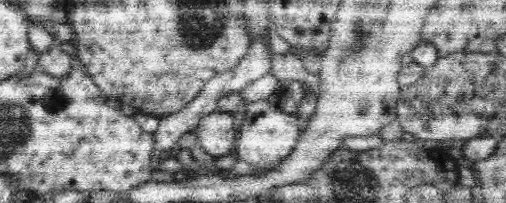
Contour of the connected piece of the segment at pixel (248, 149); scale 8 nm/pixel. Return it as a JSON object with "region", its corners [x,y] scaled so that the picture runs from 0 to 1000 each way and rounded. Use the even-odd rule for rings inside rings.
{"region":[[[530,493],[492,507],[472,571],[472,670],[462,719],[470,788],[496,818],[530,833],[536,813],[555,808],[577,754],[595,660],[597,591],[577,562],[555,552],[538,522]]]}

